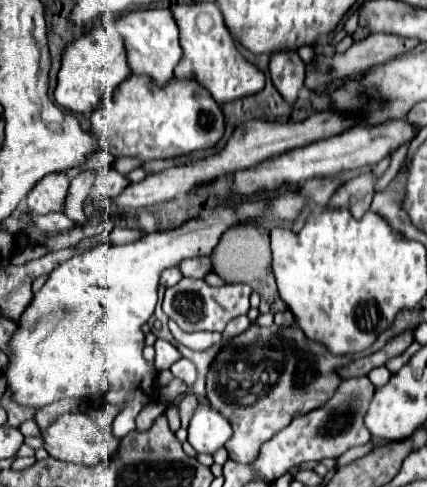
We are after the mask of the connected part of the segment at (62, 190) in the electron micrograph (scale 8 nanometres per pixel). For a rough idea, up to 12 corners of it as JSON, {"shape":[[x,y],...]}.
{"shape":[[46,176],[26,204],[36,214],[64,212],[70,180]]}

